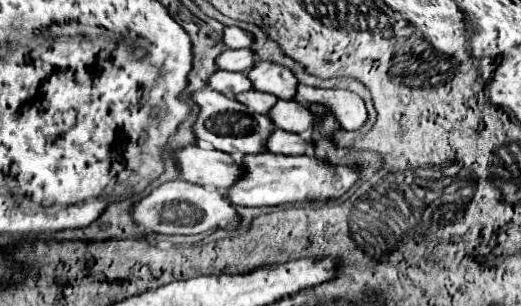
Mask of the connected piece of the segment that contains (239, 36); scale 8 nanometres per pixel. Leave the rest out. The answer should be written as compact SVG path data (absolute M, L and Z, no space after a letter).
M224 27L222 31L222 45L226 45L226 49L244 49L252 45L252 35L238 29L238 27Z

